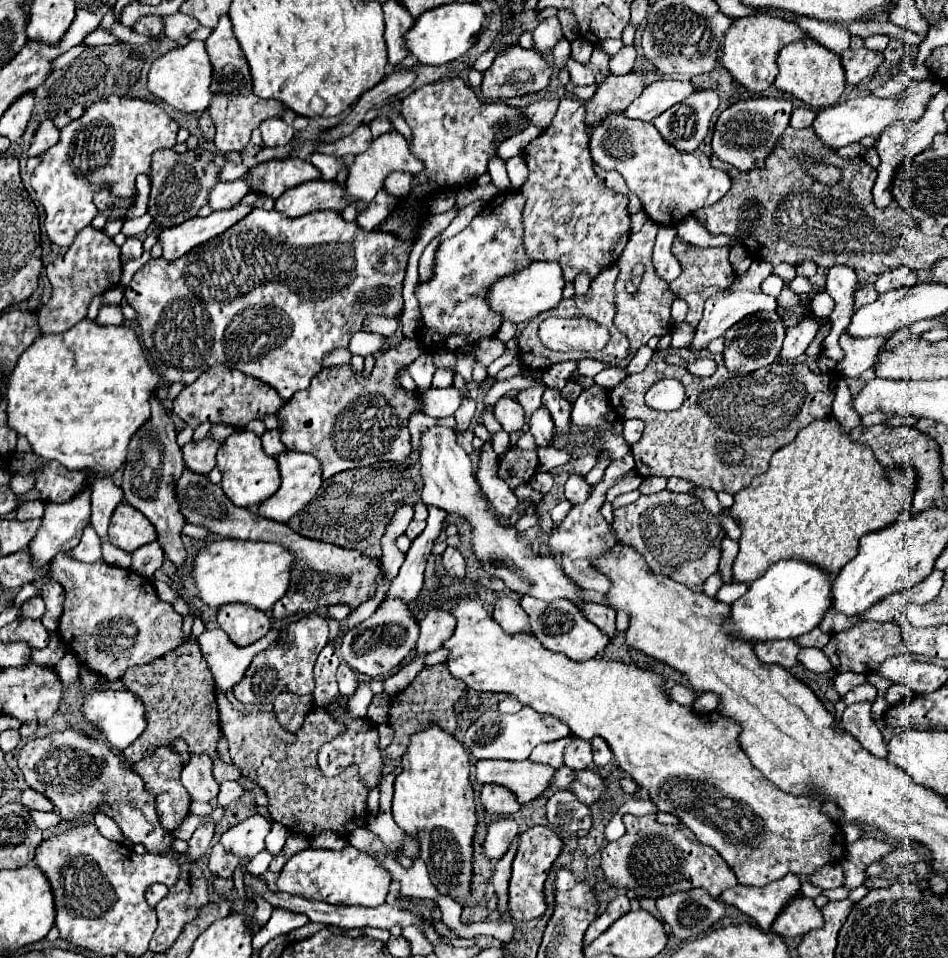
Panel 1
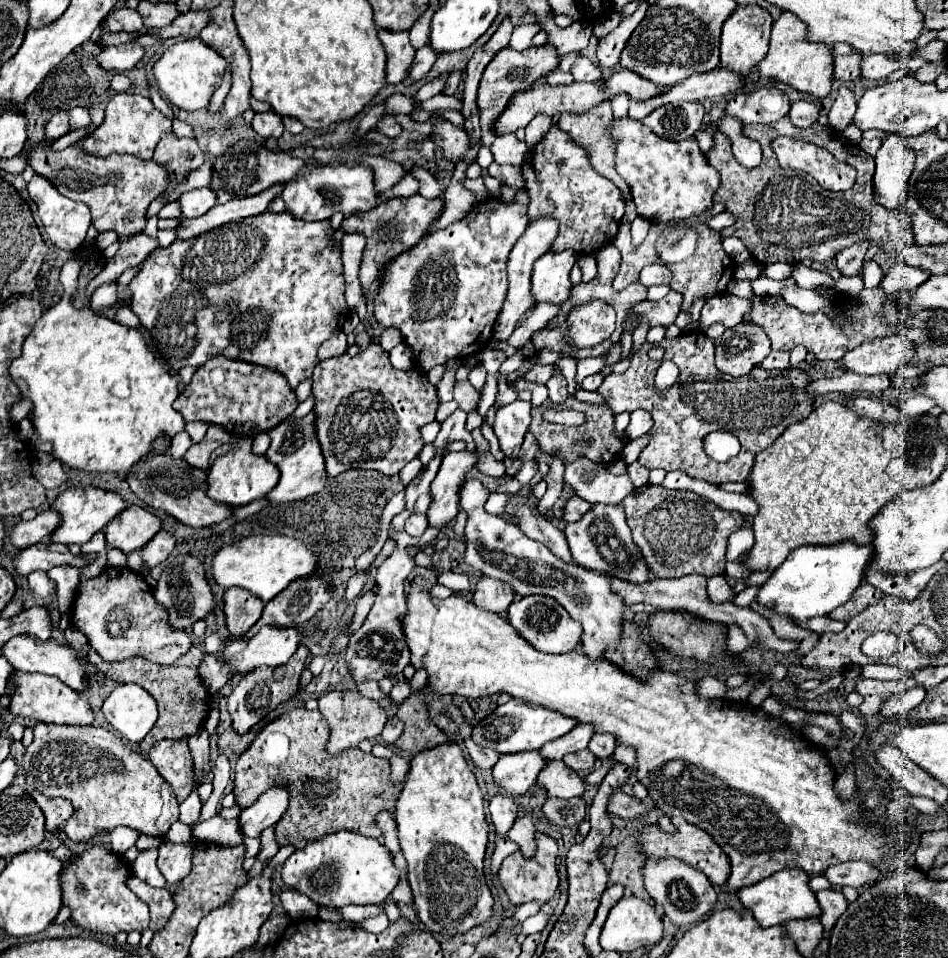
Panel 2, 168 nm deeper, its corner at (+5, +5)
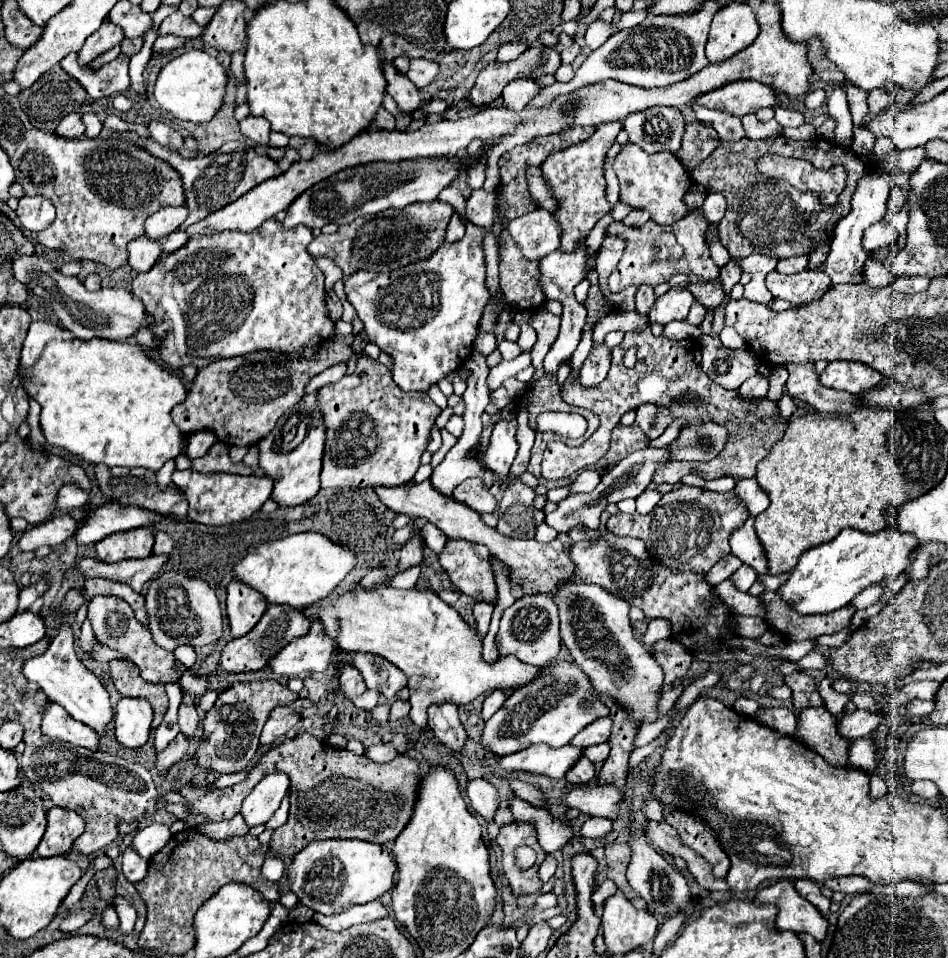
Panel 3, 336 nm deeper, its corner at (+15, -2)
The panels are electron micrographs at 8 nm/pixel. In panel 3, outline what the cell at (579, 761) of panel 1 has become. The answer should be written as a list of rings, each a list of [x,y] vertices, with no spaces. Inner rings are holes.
[[[582,756],[582,758],[580,758],[580,764],[576,764],[576,768],[572,768],[572,772],[568,772],[566,780],[568,780],[570,784],[574,784],[574,786],[584,786],[584,784],[588,784],[590,780],[594,780],[594,776],[596,776],[594,764],[592,764],[586,756]]]

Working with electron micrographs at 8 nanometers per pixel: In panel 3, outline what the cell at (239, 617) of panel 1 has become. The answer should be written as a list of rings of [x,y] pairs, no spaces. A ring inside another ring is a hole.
[[[232,580],[228,584],[228,620],[234,638],[248,634],[268,608],[268,600],[244,582]]]

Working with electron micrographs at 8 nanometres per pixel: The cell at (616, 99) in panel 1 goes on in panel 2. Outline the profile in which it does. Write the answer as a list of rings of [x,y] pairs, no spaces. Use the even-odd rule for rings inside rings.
[[[600,101],[600,103],[594,105],[588,113],[564,113],[564,115],[560,117],[558,125],[562,125],[562,129],[566,129],[566,133],[570,133],[570,137],[572,137],[578,145],[582,145],[582,149],[588,153],[590,161],[594,163],[594,169],[596,169],[602,177],[610,179],[610,181],[622,191],[622,197],[624,197],[626,201],[630,201],[630,199],[632,199],[632,197],[630,197],[630,185],[628,185],[628,183],[624,181],[624,177],[614,169],[614,143],[612,143],[612,141],[608,139],[608,135],[606,135],[606,127],[608,127],[610,119],[612,119],[612,105],[610,105],[610,101]]]

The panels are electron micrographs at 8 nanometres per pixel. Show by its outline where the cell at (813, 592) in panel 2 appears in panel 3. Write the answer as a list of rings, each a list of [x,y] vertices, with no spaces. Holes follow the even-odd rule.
[[[892,524],[874,534],[844,528],[832,542],[804,552],[798,566],[790,574],[790,580],[778,590],[778,594],[800,614],[834,612],[842,606],[848,606],[850,600],[864,588],[884,578],[896,578],[902,574],[910,566],[918,544],[920,540],[914,534],[900,532]]]

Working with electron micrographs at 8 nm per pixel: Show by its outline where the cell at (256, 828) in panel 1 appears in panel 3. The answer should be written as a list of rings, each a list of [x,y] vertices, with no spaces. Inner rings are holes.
[[[284,772],[266,774],[242,804],[240,812],[248,822],[248,826],[266,824],[270,816],[278,810],[288,788],[290,788],[290,778]]]

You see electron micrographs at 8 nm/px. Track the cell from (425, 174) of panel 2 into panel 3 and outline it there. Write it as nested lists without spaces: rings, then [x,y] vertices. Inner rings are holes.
[[[448,186],[448,188],[444,188],[444,192],[442,192],[438,198],[444,200],[444,202],[450,202],[450,204],[454,206],[454,210],[458,212],[460,220],[462,220],[464,224],[468,224],[468,216],[466,216],[466,198],[462,196],[460,190],[456,190],[454,186]]]

